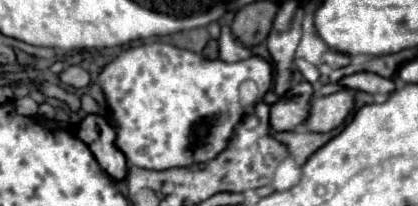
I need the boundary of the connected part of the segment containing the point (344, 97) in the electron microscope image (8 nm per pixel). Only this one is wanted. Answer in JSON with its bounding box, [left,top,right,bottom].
[305,90,355,132]

